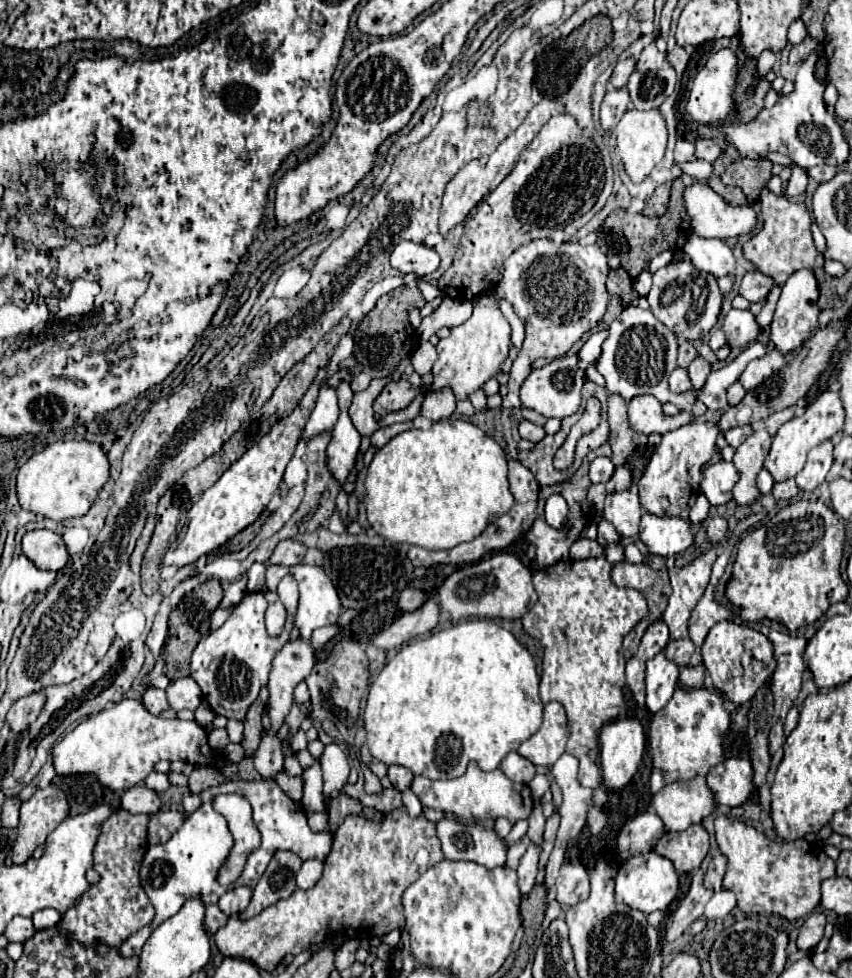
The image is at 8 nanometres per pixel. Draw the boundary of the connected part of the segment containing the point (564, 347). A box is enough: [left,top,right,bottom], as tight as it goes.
[495,239,609,409]

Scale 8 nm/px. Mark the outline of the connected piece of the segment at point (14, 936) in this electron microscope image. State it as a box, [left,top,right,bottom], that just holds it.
[5,917,35,943]

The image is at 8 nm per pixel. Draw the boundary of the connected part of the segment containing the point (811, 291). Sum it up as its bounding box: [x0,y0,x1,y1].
[771,271,819,355]

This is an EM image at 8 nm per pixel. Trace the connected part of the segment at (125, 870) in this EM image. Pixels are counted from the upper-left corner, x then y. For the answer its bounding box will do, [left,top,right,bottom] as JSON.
[59,809,153,947]

